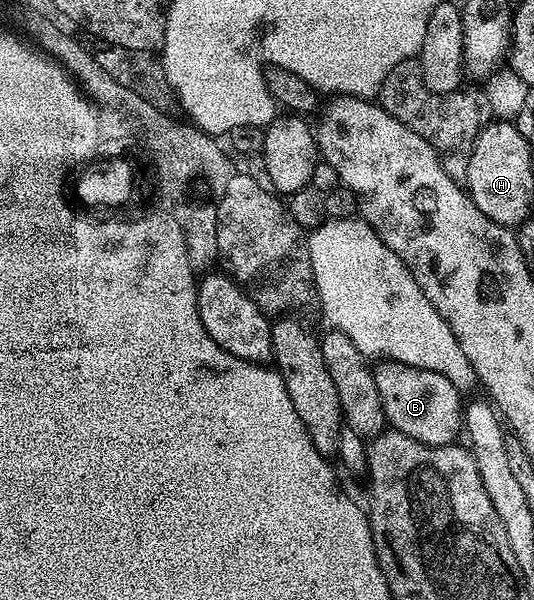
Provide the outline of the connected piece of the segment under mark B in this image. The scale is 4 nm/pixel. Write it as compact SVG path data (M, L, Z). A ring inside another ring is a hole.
M381 360L373 370L373 379L375 388L379 388L386 423L392 429L428 446L452 446L458 441L463 430L463 394L447 376L419 366Z

